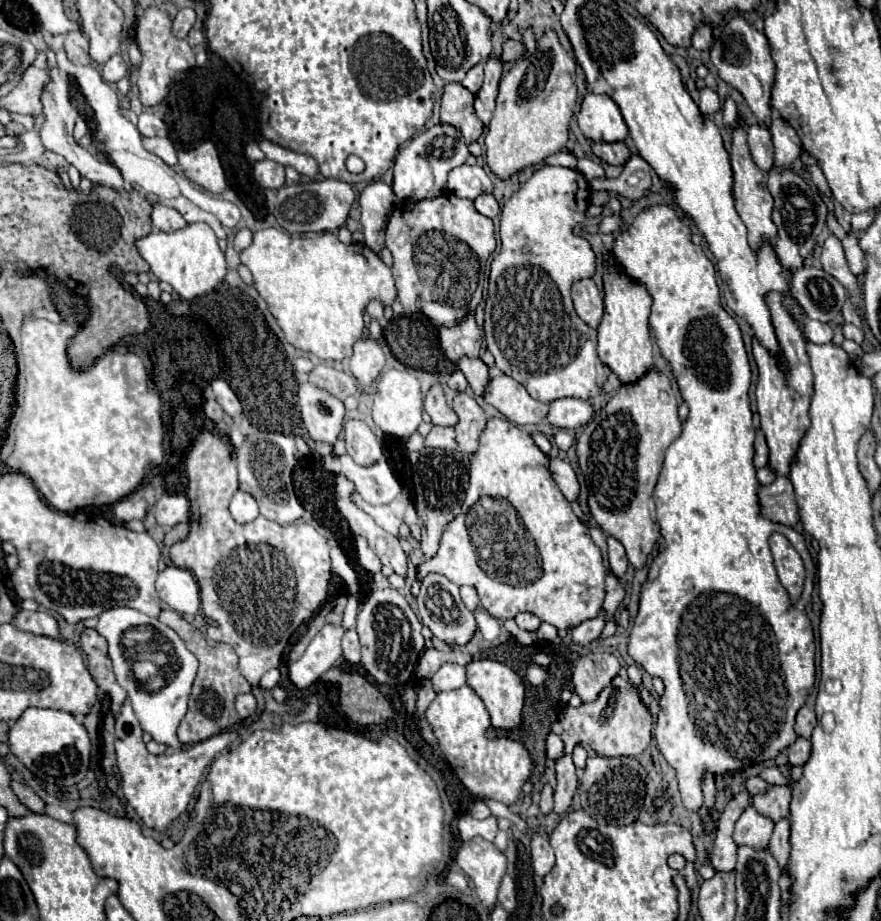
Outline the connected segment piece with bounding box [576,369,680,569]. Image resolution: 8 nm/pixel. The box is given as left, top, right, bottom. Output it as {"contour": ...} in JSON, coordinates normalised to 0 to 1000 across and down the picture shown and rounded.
{"contour":[[[740,401],[724,416],[706,418],[654,479],[656,507],[672,533],[667,537],[670,559],[681,574],[708,592],[720,618],[731,618],[749,583],[740,535],[751,509],[754,490],[767,474],[772,474],[772,455],[765,425],[751,405]]]}

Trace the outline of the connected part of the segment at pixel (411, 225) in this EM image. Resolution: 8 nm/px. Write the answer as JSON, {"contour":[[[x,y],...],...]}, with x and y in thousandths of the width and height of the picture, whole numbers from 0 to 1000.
{"contour":[[[513,210],[509,212],[499,212],[495,216],[481,216],[474,220],[463,220],[452,229],[452,249],[449,249],[449,257],[438,257],[438,268],[443,270],[447,283],[445,283],[445,296],[447,296],[447,305],[449,305],[449,314],[452,314],[452,325],[459,331],[461,340],[481,340],[495,355],[499,353],[518,353],[518,349],[522,349],[522,344],[529,344],[531,340],[538,340],[538,336],[543,333],[543,329],[547,327],[547,312],[545,312],[545,303],[547,303],[547,288],[552,288],[554,277],[563,270],[563,260],[561,260],[561,242],[558,238],[545,233],[538,225],[538,220],[533,216],[520,216]]]}

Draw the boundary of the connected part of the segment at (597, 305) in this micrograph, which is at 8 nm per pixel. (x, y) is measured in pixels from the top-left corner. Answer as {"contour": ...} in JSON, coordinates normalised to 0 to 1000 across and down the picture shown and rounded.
{"contour":[[[661,303],[652,307],[649,327],[652,327],[652,336],[656,344],[677,357],[686,342],[686,325],[677,307],[672,303]]]}

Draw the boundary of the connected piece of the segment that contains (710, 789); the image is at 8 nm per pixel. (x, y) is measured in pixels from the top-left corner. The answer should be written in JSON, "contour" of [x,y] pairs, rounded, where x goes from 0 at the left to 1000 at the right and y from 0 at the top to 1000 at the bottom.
{"contour":[[[801,841],[797,859],[799,859],[799,876],[804,881],[808,881],[810,878],[810,870],[813,870],[813,850],[810,850],[808,841]]]}

